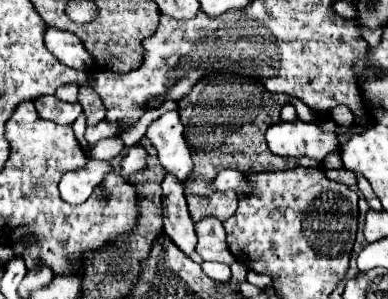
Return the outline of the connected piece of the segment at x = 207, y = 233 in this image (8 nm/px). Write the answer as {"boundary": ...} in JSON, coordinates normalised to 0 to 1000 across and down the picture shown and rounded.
{"boundary":[[[526,732],[515,746],[505,746],[505,786],[510,786],[510,819],[505,819],[505,846],[526,866],[526,873],[562,873],[562,880],[603,880],[603,860],[582,819],[582,786],[577,786],[577,759],[562,732]]]}

